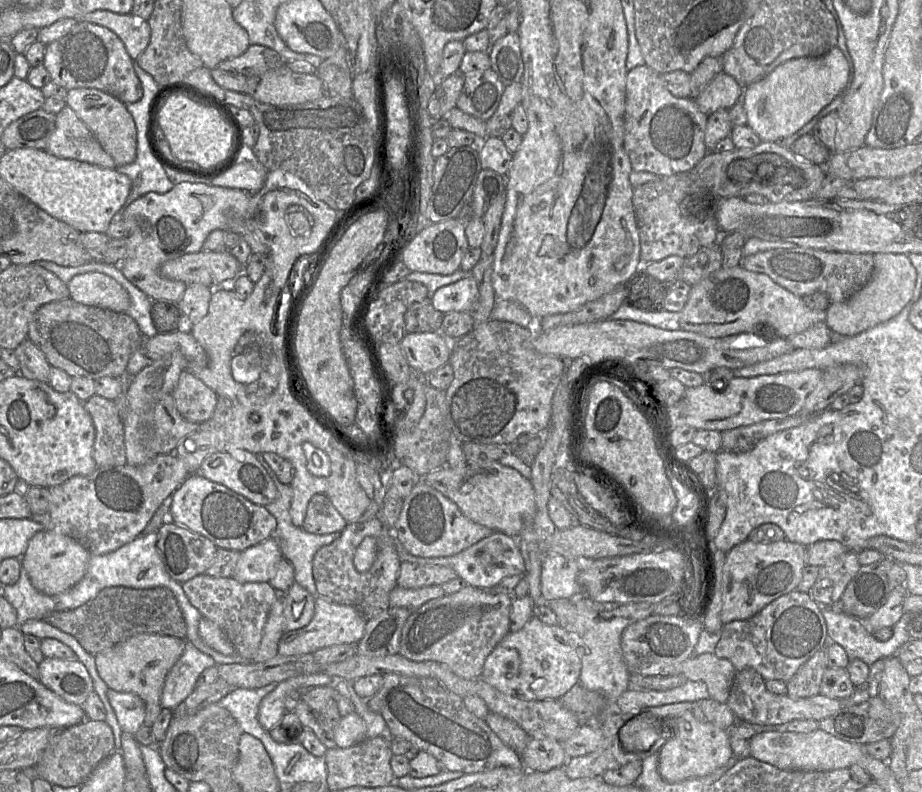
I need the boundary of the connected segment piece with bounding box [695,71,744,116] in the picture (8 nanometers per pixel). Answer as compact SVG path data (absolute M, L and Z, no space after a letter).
M722 71L695 98L695 102L703 113L710 116L721 109L730 110L742 99L743 93L739 83Z

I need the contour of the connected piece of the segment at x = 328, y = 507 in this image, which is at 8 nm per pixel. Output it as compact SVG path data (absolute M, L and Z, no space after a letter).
M316 494L308 504L306 517L301 528L308 533L327 535L340 533L347 525L348 523L331 500L323 494Z

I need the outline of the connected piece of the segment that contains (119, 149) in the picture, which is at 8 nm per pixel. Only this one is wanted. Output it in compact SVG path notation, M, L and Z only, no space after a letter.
M73 88L67 91L66 105L89 127L116 165L134 162L137 156L137 129L126 104L96 88Z

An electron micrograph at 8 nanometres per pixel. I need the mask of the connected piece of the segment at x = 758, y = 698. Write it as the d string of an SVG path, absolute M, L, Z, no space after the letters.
M752 668L737 672L727 701L738 720L764 726L782 725L801 719L821 721L846 708L845 703L845 700L831 699L822 694L809 698L794 699L787 694L771 693L766 688L764 678Z

